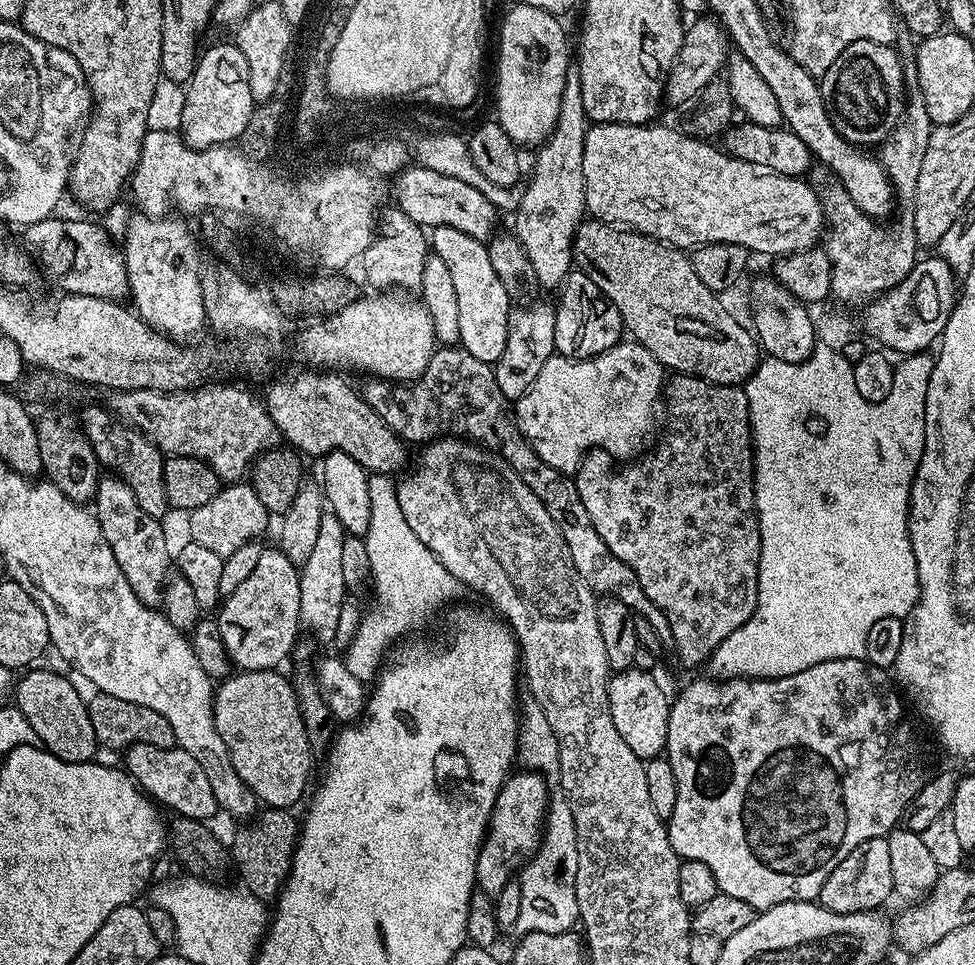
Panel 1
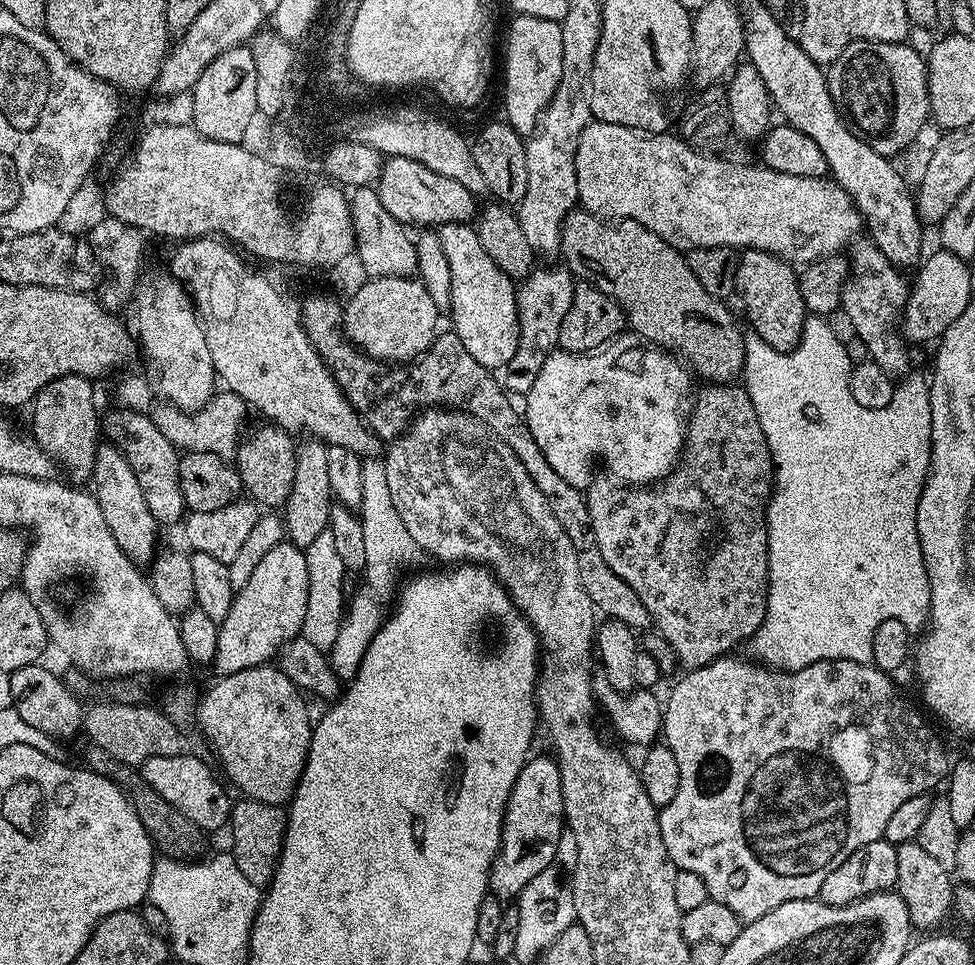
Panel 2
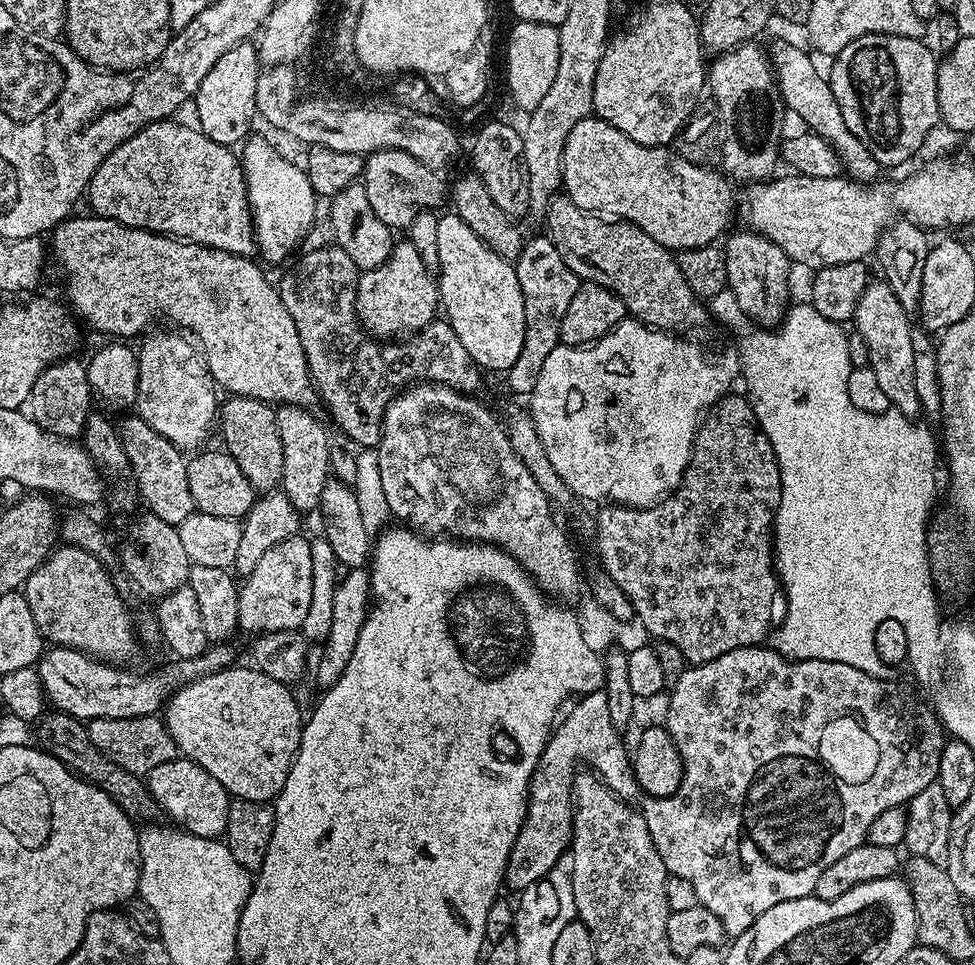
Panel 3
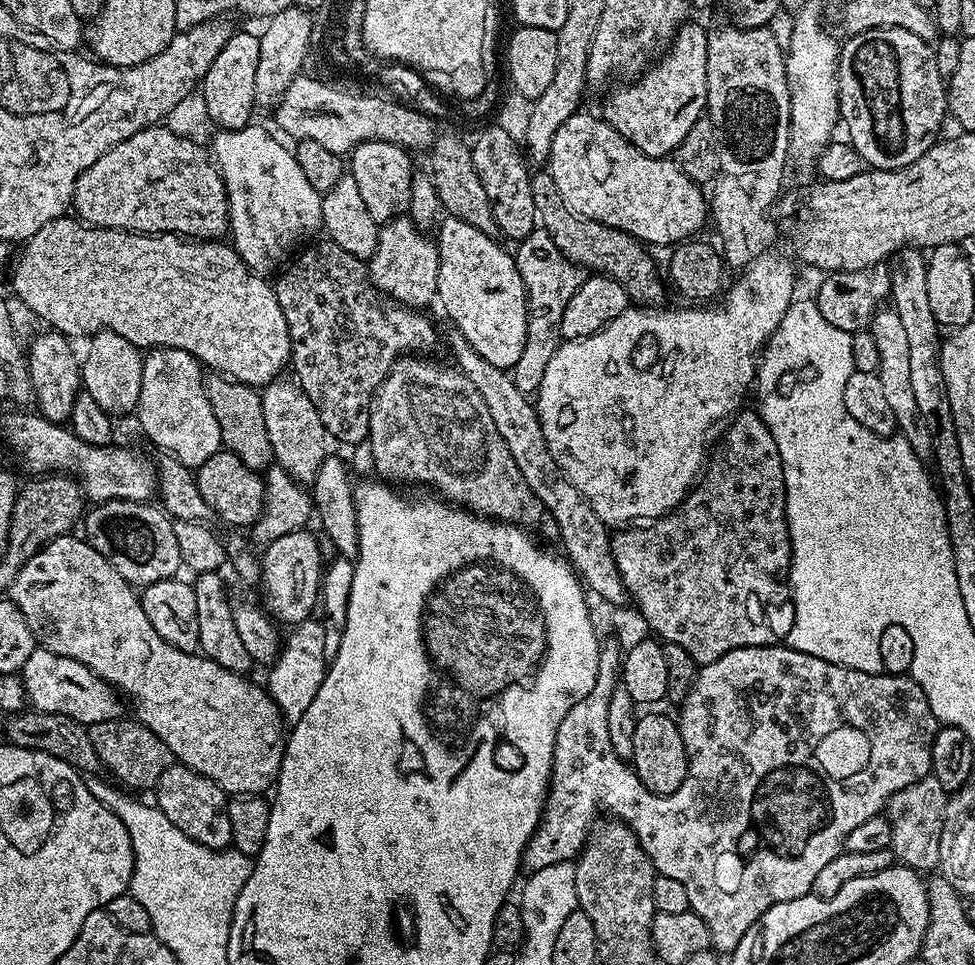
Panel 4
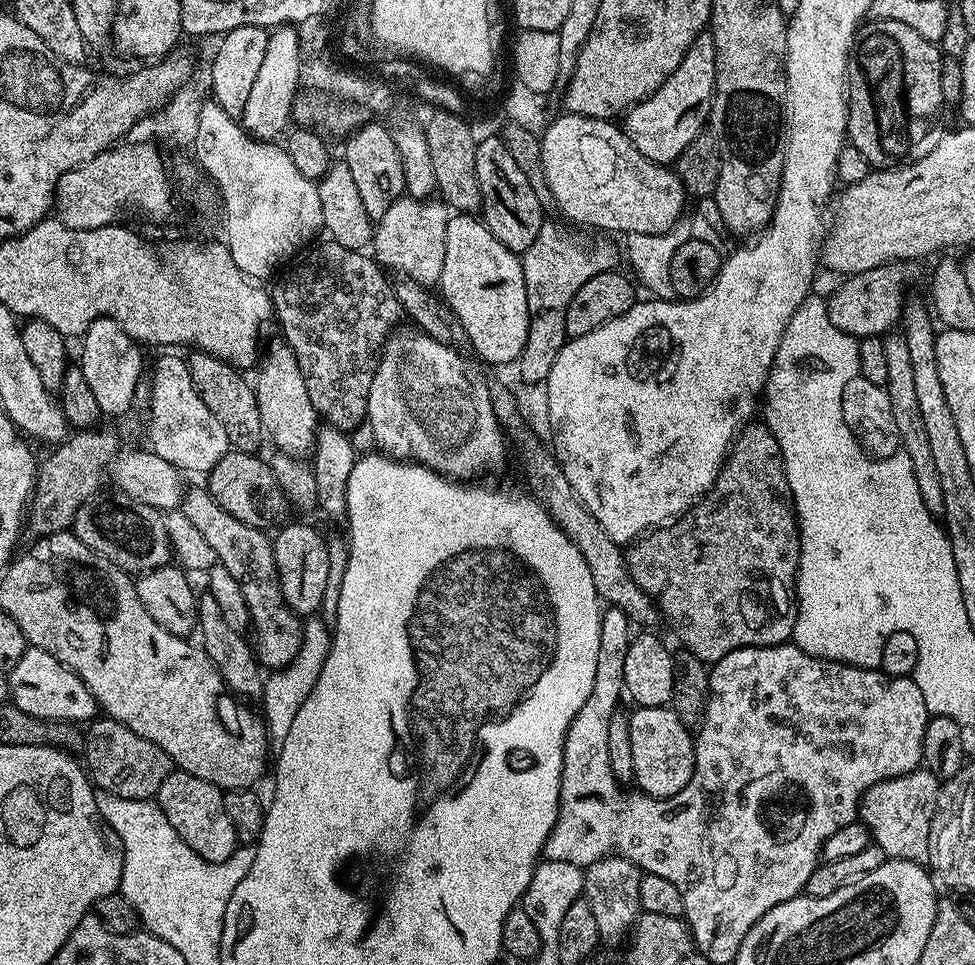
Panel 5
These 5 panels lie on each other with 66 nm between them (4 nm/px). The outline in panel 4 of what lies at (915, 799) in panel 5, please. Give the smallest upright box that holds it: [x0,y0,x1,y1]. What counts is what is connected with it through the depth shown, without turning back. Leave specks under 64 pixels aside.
[886,775,950,874]

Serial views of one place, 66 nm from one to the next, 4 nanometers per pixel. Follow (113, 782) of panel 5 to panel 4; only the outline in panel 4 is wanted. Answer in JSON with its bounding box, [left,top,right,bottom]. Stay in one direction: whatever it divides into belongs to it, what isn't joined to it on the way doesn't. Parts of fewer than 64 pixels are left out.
[87,718,174,789]

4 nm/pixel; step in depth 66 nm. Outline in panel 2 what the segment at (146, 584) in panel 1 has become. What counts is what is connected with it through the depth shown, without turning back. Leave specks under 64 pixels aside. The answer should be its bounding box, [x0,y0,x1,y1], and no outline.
[94,442,158,566]

